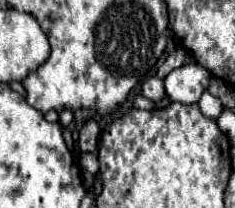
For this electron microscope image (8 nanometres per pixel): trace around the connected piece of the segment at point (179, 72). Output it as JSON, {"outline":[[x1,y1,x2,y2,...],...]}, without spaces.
{"outline":[[196,63,182,65,164,79,166,97,182,105,198,103,200,95,208,87,208,81,210,81,210,73,206,69,200,69,200,65]]}

